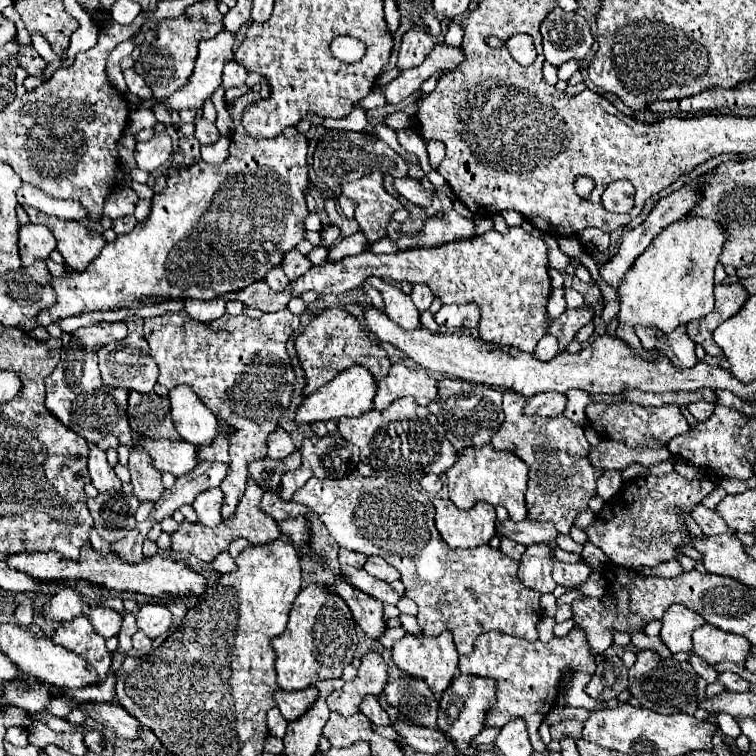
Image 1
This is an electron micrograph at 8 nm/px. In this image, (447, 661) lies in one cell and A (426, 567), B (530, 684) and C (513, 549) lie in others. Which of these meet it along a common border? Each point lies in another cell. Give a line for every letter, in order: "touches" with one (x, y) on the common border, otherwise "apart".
A: touches (450, 635)
B: touches (458, 663)
C: apart

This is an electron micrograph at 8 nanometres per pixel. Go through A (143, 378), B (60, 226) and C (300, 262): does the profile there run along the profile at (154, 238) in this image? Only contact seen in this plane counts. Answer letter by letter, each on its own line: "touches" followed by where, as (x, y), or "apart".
A: apart
B: touches (89, 263)
C: touches (284, 254)

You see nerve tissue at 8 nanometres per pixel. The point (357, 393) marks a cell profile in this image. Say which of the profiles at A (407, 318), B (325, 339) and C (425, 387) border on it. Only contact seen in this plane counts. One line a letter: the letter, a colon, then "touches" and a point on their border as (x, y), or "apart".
A: apart
B: touches (343, 371)
C: touches (373, 395)

